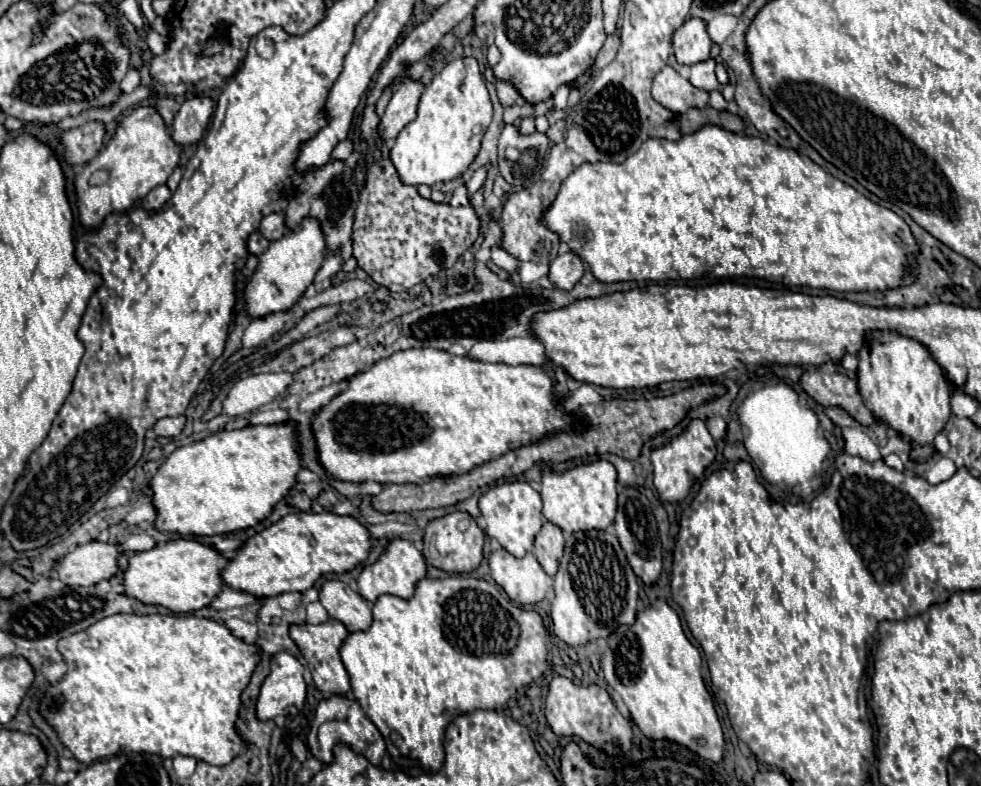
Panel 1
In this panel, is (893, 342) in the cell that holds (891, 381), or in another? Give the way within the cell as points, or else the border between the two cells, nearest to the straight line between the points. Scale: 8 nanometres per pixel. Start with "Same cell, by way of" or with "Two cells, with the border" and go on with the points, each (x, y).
Same cell, by way of (900, 365)

